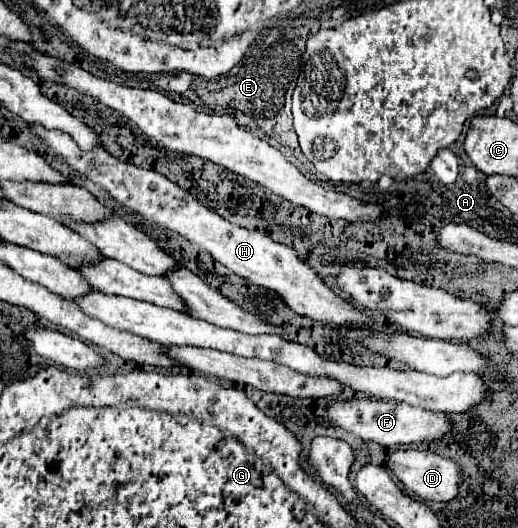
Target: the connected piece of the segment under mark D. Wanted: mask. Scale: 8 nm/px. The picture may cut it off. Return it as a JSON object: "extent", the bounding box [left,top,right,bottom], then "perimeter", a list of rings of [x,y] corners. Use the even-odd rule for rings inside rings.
{"extent":[391,449,461,501],"perimeter":[[[397,449],[391,453],[391,469],[403,487],[421,501],[451,501],[459,493],[461,467],[437,453],[417,449]]]}

